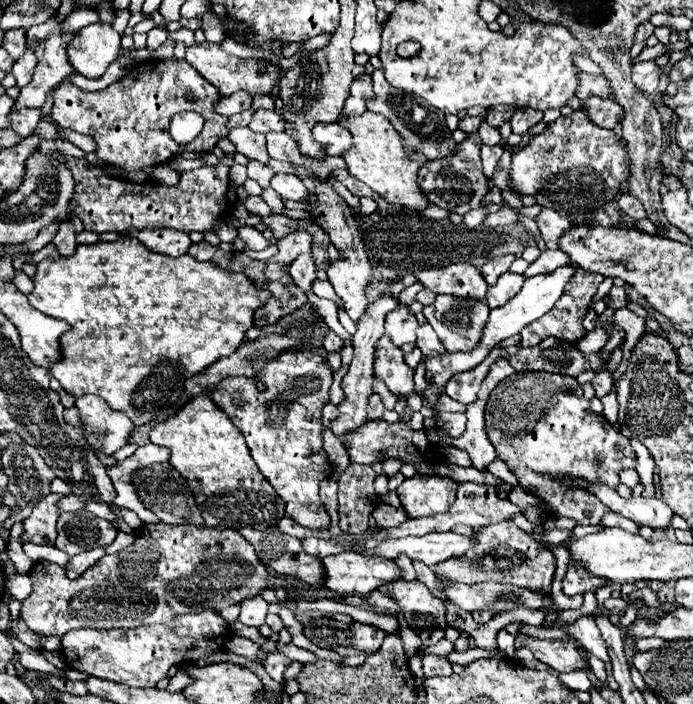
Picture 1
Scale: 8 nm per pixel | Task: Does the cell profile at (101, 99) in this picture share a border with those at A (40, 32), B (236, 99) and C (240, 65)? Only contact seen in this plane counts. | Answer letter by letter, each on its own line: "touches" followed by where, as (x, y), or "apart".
A: touches (60, 82)
B: touches (217, 111)
C: touches (203, 77)

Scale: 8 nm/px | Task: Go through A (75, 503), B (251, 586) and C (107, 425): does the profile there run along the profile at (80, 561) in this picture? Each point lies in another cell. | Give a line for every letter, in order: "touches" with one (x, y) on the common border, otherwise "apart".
A: apart
B: touches (83, 571)
C: apart

